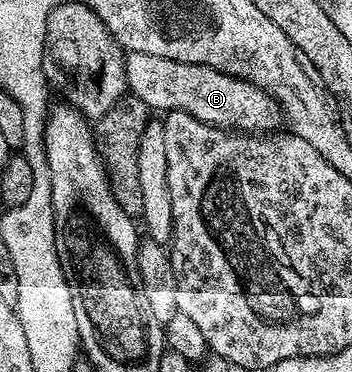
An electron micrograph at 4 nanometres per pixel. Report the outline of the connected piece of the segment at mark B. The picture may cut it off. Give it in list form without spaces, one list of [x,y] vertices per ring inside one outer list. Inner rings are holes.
[[[127,52],[126,57],[125,74],[130,95],[141,98],[148,109],[160,108],[163,114],[172,110],[188,112],[201,122],[228,130],[275,130],[280,127],[281,109],[275,99],[247,80],[204,64],[157,58],[157,54]]]

